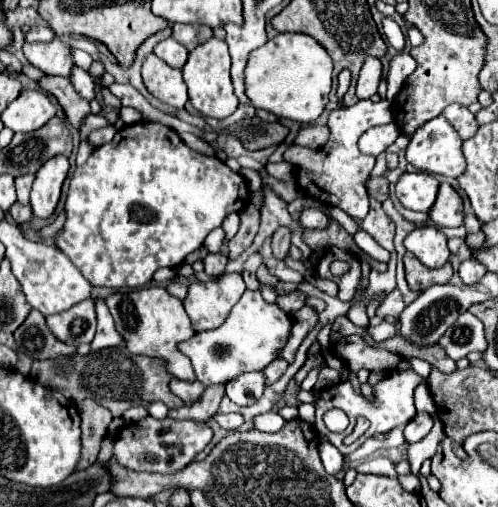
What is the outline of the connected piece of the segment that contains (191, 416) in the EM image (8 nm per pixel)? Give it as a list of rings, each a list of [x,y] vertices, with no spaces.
[[[210,386],[202,394],[202,398],[194,404],[186,404],[178,410],[170,410],[168,416],[174,420],[192,420],[192,422],[206,422],[214,412],[218,412],[218,404],[224,396],[224,386]]]

